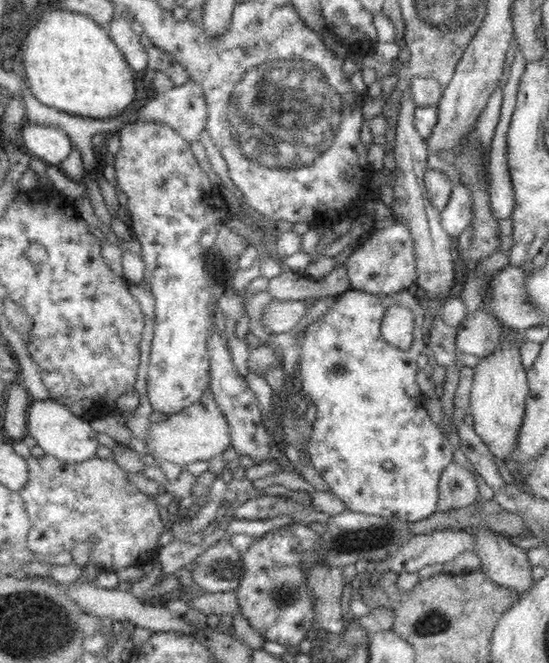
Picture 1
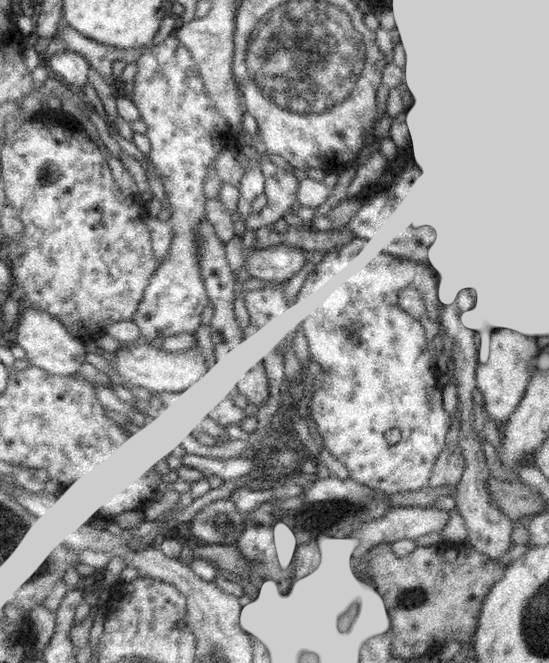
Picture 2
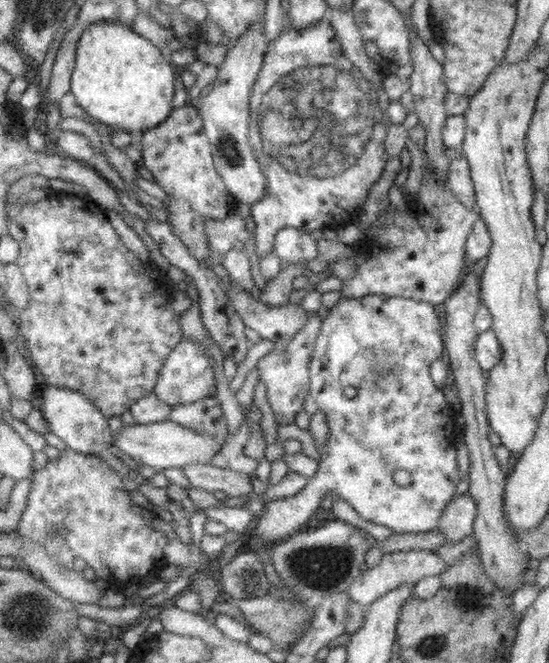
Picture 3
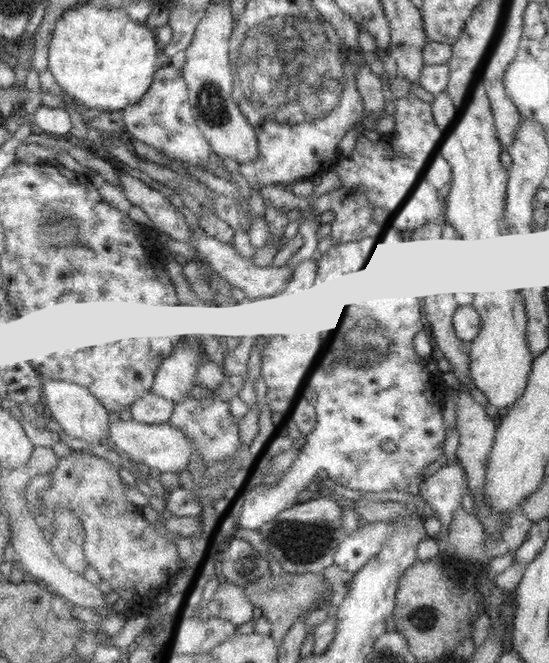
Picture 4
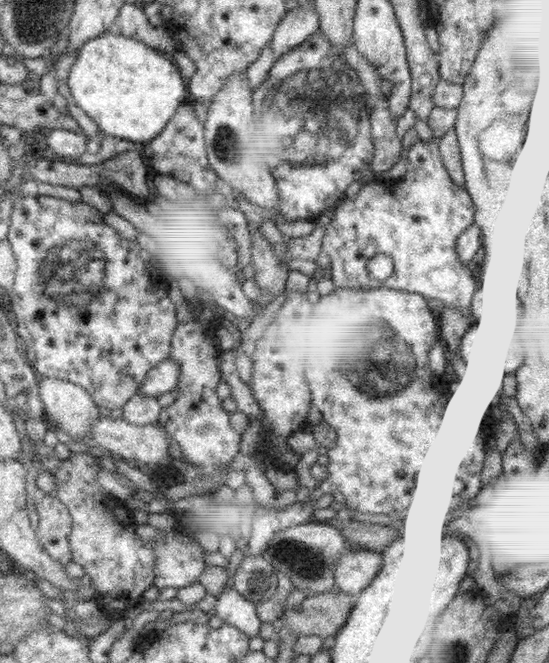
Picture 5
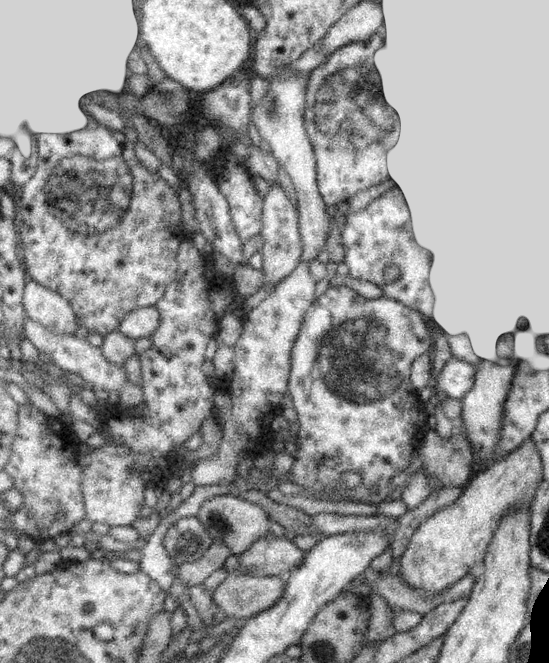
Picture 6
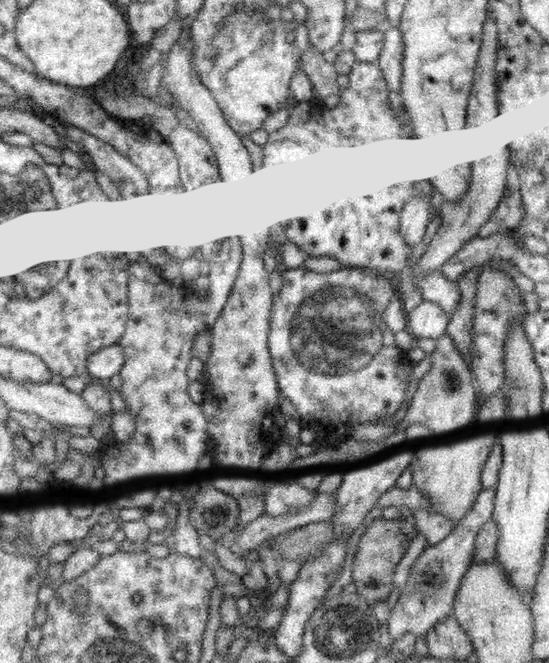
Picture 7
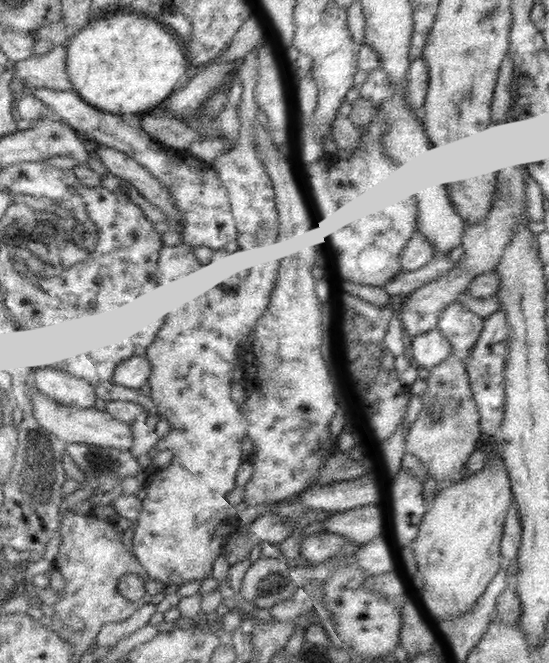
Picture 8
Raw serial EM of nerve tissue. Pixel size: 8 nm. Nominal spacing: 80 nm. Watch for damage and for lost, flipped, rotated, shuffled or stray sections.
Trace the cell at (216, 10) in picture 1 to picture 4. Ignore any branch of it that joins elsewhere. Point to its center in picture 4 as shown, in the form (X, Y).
(208, 66)

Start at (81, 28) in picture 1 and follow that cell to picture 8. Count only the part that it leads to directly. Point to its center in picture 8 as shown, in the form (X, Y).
(124, 63)

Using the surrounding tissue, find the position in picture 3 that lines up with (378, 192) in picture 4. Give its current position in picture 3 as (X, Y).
(390, 250)

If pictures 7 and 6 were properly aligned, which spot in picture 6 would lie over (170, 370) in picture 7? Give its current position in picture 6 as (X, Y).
(192, 345)

